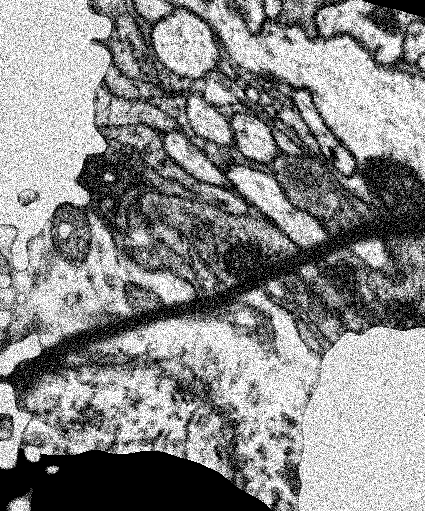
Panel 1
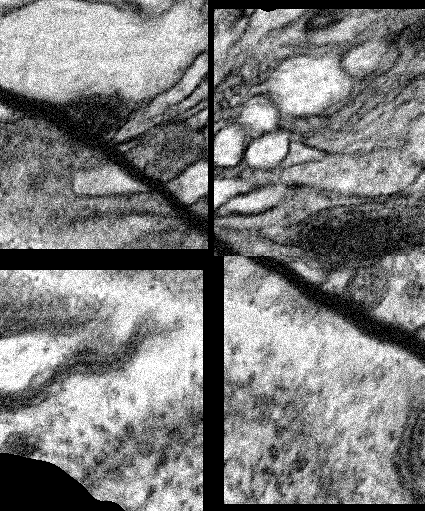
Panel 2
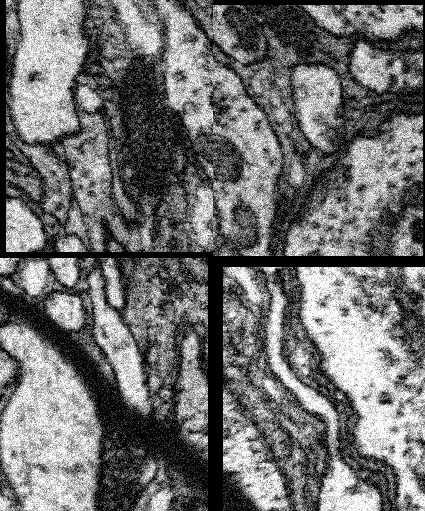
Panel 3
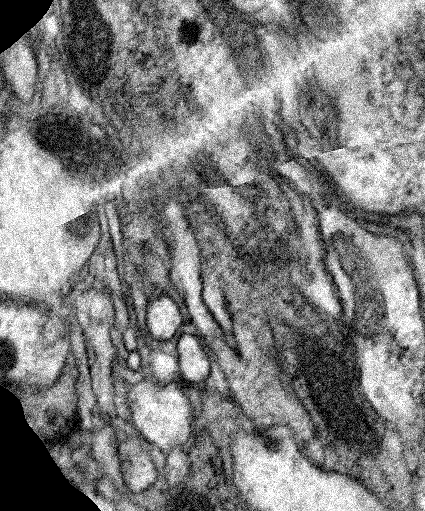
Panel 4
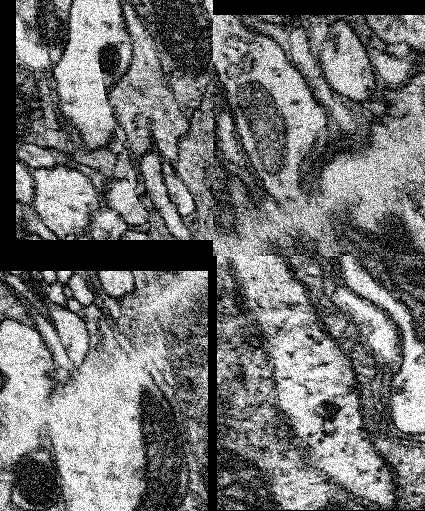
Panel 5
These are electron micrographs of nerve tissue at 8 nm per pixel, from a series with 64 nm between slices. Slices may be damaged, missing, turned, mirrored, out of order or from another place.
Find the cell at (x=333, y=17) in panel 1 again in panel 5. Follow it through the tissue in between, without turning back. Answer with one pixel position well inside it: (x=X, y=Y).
(x=13, y=374)

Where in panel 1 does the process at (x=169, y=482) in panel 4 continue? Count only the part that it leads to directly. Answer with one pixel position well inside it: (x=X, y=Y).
(x=152, y=8)

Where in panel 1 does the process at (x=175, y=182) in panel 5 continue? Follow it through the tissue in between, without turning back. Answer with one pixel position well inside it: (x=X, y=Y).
(x=183, y=152)

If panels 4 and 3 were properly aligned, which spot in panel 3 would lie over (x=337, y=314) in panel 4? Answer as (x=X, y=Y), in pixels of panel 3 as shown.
(x=204, y=178)

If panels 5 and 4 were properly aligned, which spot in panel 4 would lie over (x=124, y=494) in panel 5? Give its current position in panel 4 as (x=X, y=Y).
(x=41, y=164)

